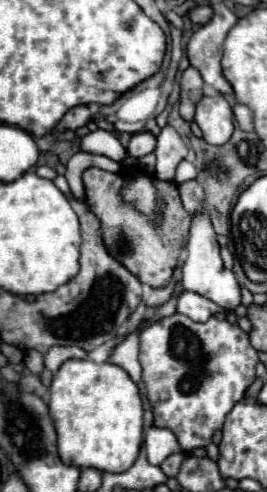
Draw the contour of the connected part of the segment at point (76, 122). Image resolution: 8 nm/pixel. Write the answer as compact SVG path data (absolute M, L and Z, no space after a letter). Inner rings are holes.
M81 105L81 107L73 107L71 111L67 111L55 129L57 131L67 131L67 129L75 131L75 129L83 127L87 121L89 121L89 109L85 105Z

